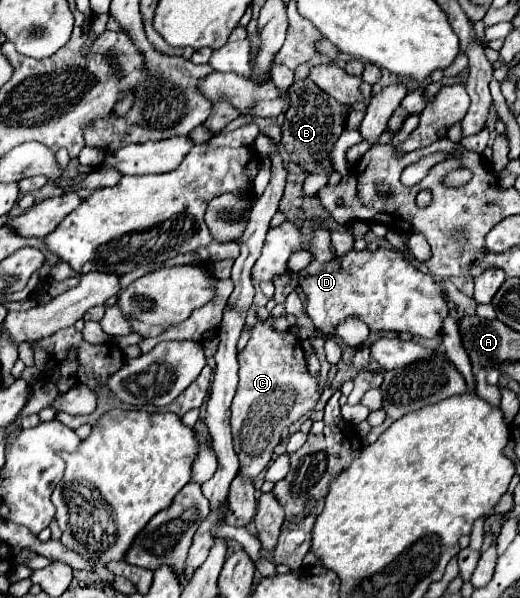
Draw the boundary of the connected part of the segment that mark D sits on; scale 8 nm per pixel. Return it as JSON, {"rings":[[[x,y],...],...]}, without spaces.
{"rings":[[[317,227],[313,231],[313,237],[309,241],[309,253],[311,263],[299,273],[299,287],[303,289],[307,297],[307,315],[313,319],[315,327],[325,337],[335,337],[335,329],[341,321],[347,317],[359,317],[371,331],[391,331],[391,333],[411,333],[417,337],[433,339],[441,333],[441,323],[449,315],[447,307],[447,295],[445,289],[433,279],[433,275],[419,271],[405,253],[395,251],[391,247],[379,247],[377,251],[357,251],[351,249],[343,257],[335,255],[335,249],[331,245],[331,233],[327,229]]]}

